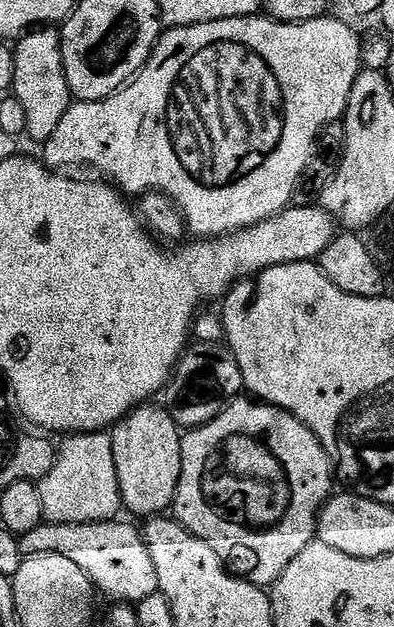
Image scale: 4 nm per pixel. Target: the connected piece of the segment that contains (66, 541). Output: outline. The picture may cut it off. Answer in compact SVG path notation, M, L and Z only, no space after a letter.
M45 521L32 531L19 535L20 551L30 554L57 554L66 556L91 580L93 587L100 590L116 604L135 604L146 600L146 596L157 593L158 572L150 560L150 552L144 537L128 522L91 522L90 524L58 524Z

